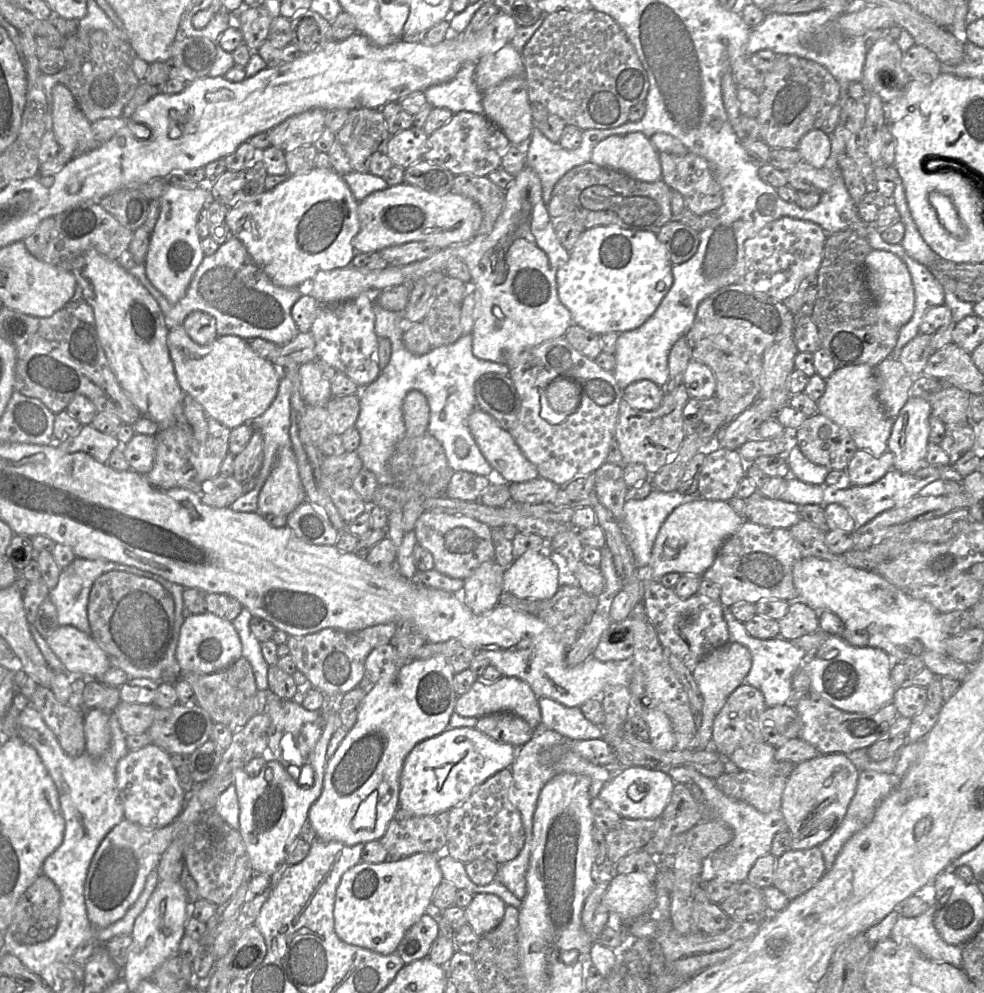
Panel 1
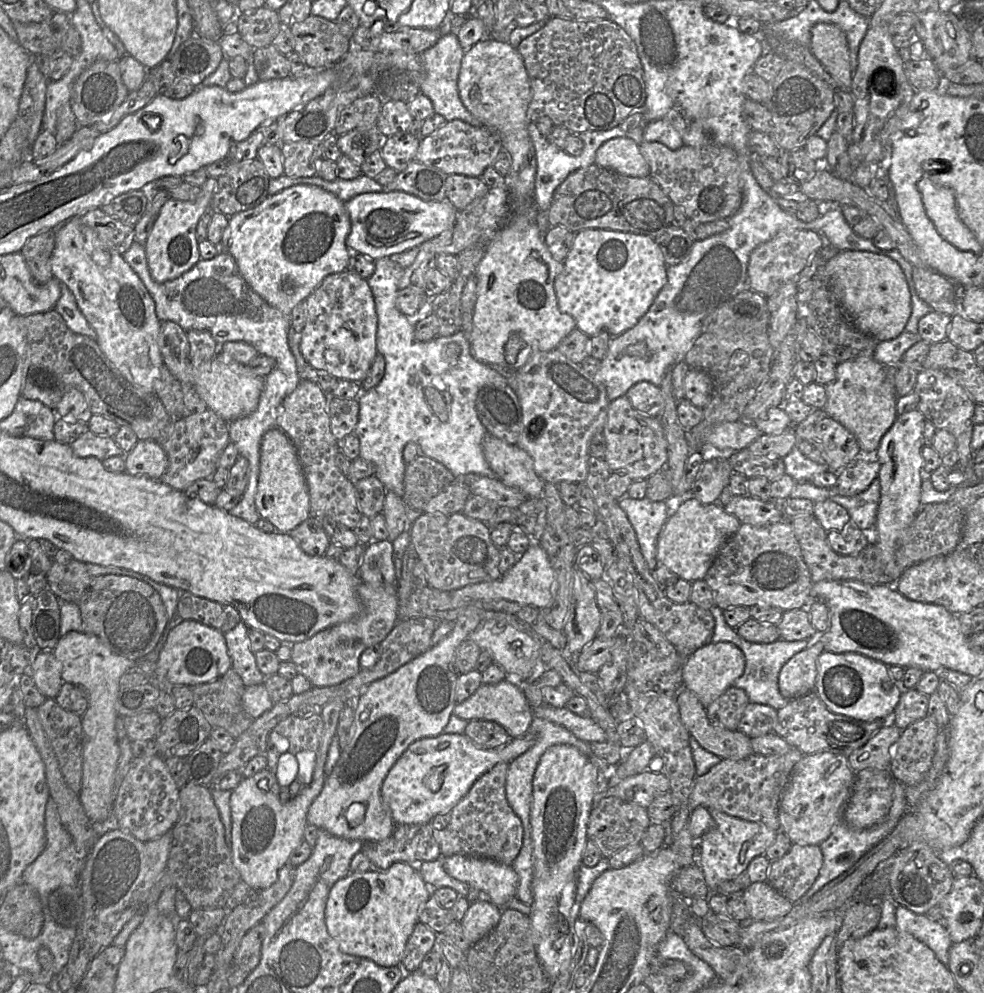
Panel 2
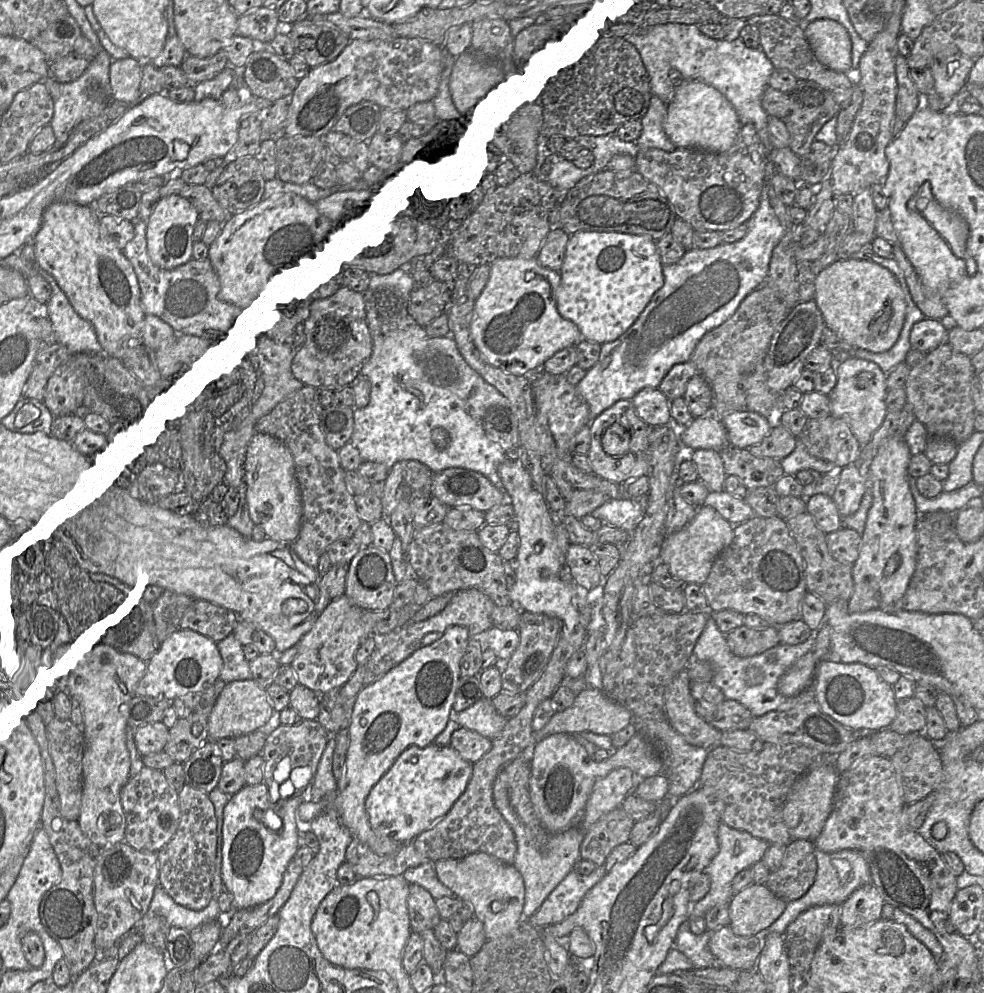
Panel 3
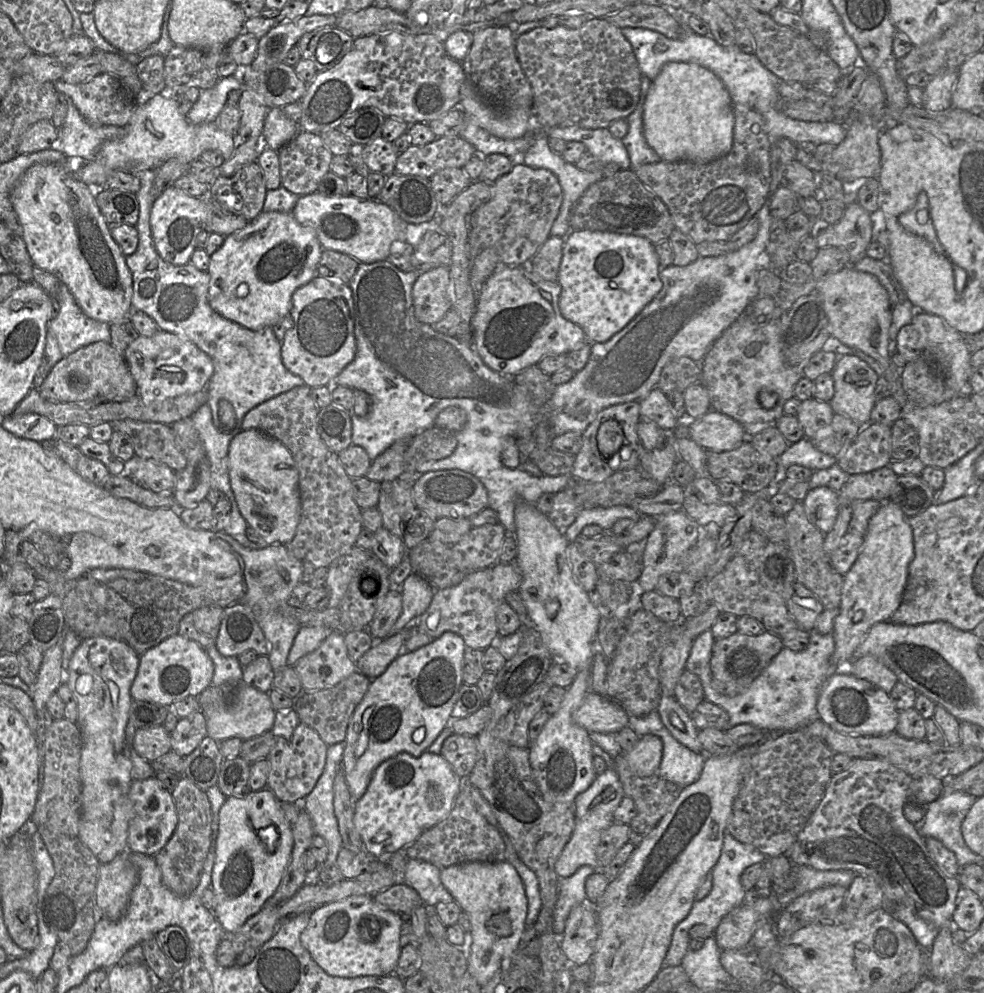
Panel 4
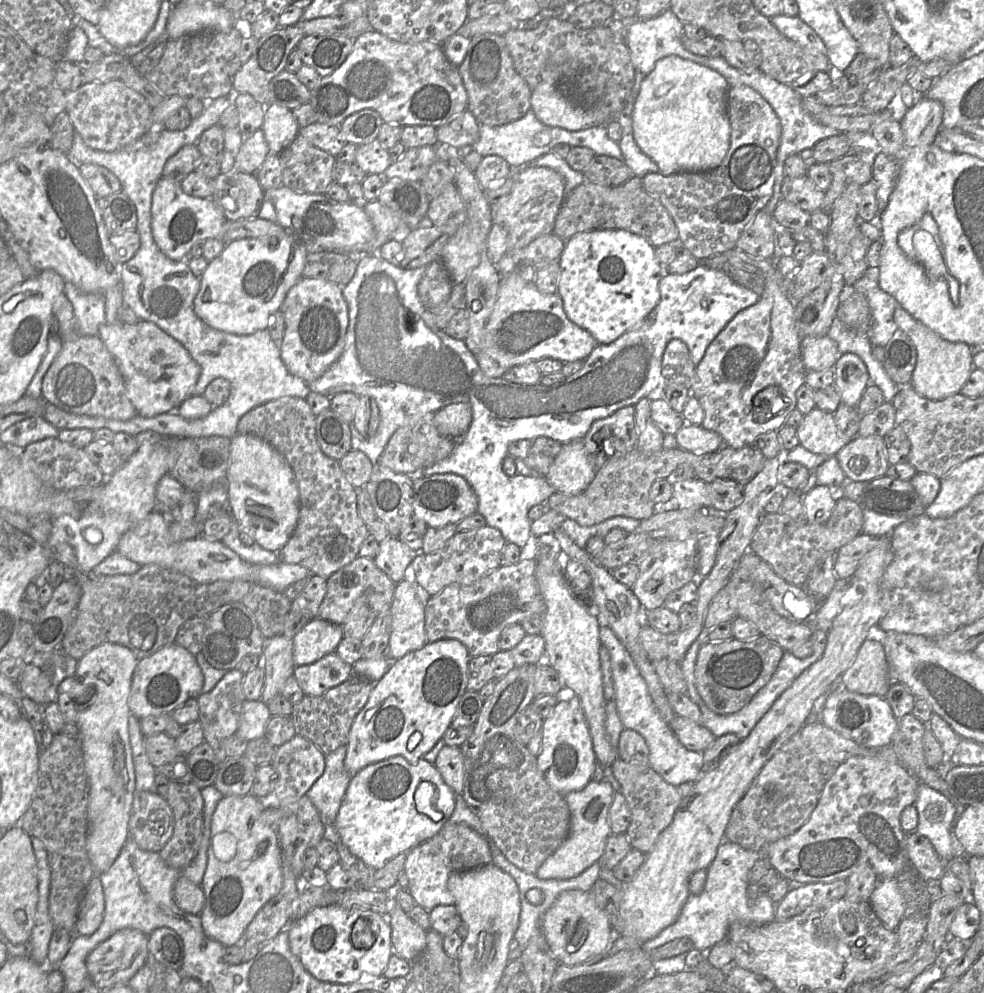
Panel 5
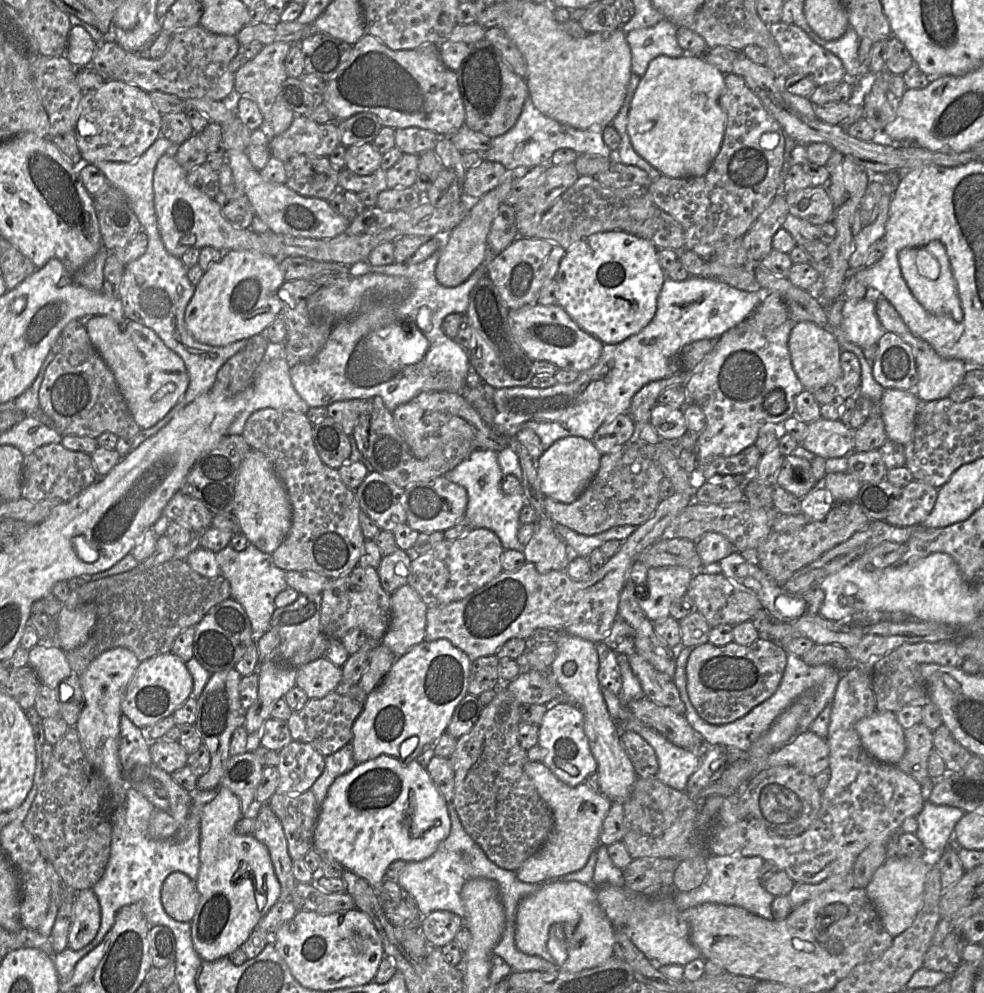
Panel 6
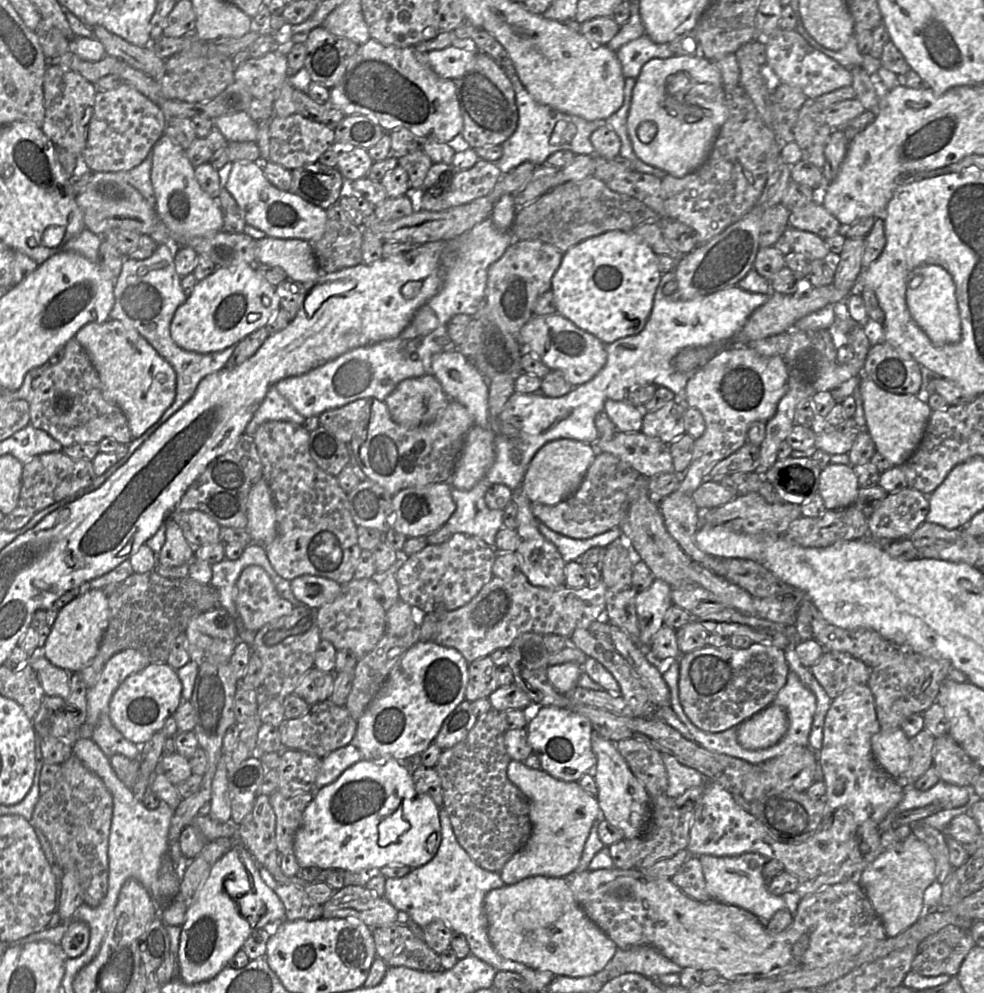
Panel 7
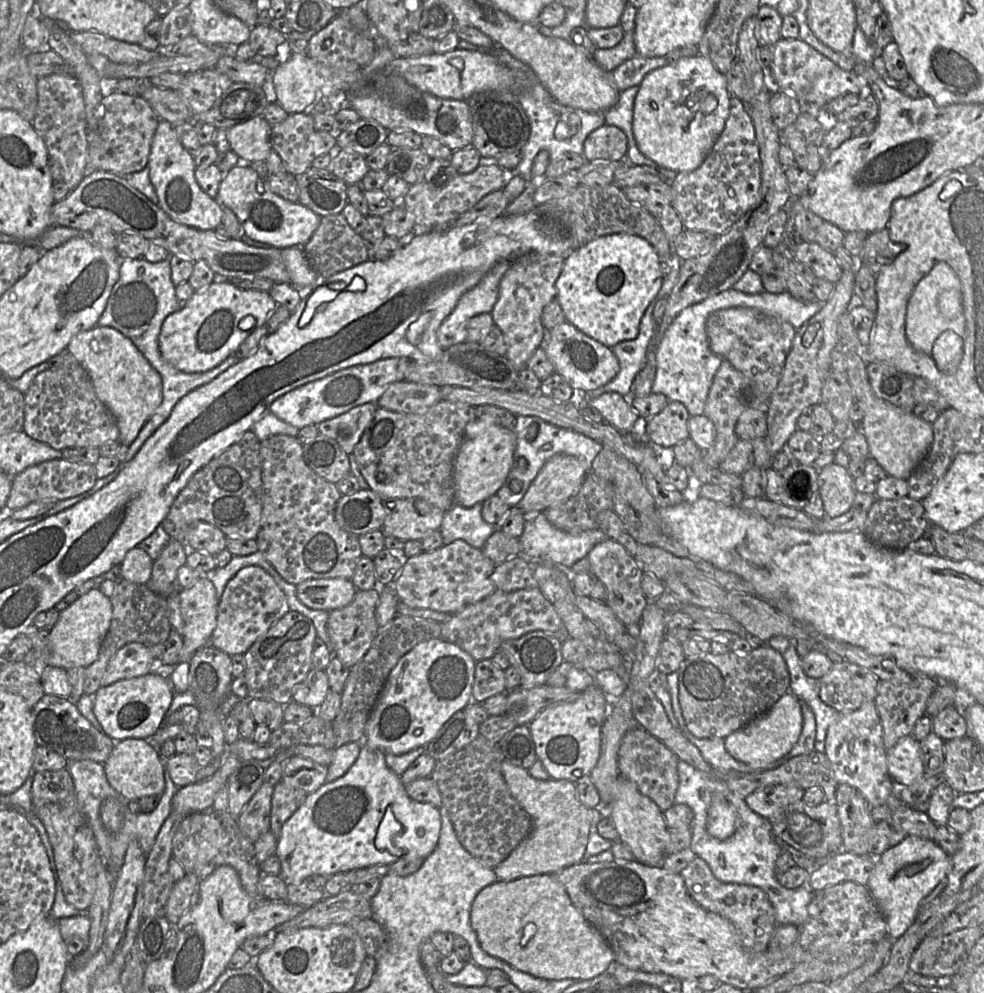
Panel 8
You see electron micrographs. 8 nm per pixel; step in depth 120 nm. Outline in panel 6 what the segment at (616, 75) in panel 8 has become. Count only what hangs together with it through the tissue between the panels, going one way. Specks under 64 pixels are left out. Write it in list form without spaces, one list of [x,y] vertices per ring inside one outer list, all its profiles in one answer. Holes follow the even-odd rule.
[[[662,18],[652,27],[628,32],[625,36],[631,52],[632,73],[643,76],[650,61],[660,55],[672,58],[689,55],[680,47],[676,29],[677,26]]]

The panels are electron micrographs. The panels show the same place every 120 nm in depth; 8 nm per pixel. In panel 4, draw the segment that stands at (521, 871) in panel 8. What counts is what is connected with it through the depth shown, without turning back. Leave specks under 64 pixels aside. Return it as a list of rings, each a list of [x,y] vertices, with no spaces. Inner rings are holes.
[[[608,768],[596,776],[592,784],[583,792],[579,793],[574,801],[575,825],[570,840],[563,848],[555,863],[555,872],[558,877],[569,877],[579,867],[589,865],[598,866],[596,849],[603,831],[614,821],[614,812],[625,796],[619,774],[614,768]]]

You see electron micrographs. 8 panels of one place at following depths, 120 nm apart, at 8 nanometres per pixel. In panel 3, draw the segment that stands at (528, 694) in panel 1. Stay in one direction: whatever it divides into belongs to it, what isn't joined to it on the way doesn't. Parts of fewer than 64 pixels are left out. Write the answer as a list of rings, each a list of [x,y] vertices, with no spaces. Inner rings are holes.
[[[486,697],[460,713],[453,708],[451,720],[457,722],[460,728],[474,730],[491,740],[499,736],[508,721],[497,712],[492,699]]]

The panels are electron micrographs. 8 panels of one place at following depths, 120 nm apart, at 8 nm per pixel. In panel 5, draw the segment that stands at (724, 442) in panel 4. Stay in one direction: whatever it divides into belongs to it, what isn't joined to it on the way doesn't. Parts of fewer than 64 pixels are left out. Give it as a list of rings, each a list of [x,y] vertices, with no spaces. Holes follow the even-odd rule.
[[[686,423],[675,434],[678,448],[693,453],[709,453],[723,447],[721,436],[711,430],[707,430],[702,425]]]

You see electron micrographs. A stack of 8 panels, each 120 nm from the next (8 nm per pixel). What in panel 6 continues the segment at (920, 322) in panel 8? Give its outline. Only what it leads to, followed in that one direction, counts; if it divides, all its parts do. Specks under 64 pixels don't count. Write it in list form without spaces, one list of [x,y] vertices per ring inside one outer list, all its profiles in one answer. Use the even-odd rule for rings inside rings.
[[[934,240],[928,243],[926,248],[940,265],[939,277],[932,281],[919,274],[916,265],[917,249],[915,248],[904,248],[899,253],[899,264],[902,276],[913,296],[924,309],[934,315],[950,315],[956,322],[961,322],[963,320],[963,310],[961,308],[956,282],[945,247],[941,242]]]

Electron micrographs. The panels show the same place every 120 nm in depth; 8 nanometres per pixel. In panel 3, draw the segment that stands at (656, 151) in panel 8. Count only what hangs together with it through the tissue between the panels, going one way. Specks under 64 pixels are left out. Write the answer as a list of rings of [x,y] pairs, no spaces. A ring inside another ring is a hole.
[[[698,80],[682,81],[667,103],[664,131],[676,148],[713,153],[727,151],[735,142],[741,123],[726,97],[713,86]]]

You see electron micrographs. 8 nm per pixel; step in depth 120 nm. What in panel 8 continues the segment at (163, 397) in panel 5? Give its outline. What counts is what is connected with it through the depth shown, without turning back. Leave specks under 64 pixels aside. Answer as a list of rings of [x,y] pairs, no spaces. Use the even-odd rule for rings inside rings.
[[[95,326],[77,333],[66,350],[87,371],[98,399],[114,415],[120,444],[130,445],[162,401],[162,379],[134,343],[118,330]]]

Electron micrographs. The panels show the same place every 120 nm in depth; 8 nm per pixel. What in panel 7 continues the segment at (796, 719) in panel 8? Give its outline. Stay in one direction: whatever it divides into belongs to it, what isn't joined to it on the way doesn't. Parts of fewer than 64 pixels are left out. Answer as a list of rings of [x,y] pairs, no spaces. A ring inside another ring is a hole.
[[[770,704],[738,726],[737,740],[747,750],[765,749],[779,742],[787,729],[788,717],[784,709]]]

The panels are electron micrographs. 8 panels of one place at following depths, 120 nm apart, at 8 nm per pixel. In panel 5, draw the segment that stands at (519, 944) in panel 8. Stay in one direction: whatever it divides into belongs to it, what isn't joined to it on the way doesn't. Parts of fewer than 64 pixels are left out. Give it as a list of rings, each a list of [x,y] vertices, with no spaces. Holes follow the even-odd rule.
[[[578,889],[560,893],[546,910],[541,923],[550,950],[558,962],[573,966],[603,954],[614,939],[614,932],[606,913],[597,904],[593,894]]]

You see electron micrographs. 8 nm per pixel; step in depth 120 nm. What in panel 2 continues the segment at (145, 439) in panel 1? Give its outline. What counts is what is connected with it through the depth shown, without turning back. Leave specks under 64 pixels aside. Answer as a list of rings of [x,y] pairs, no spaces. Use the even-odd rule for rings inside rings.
[[[138,440],[125,455],[125,472],[159,480],[168,466],[165,451],[154,440]]]

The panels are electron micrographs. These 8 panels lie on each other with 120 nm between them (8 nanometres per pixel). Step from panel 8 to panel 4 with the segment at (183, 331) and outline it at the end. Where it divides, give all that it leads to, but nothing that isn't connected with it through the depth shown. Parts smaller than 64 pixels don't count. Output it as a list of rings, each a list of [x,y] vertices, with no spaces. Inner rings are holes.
[[[261,212],[247,225],[225,236],[222,245],[210,256],[207,298],[211,308],[224,318],[250,330],[272,327],[289,314],[294,291],[317,275],[323,248],[313,228],[302,226],[291,212]]]

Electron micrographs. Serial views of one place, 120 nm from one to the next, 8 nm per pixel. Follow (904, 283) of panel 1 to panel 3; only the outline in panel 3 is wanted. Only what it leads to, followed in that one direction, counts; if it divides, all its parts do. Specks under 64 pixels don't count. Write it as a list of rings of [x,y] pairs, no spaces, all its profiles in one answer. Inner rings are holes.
[[[837,259],[815,280],[814,300],[826,327],[857,349],[888,351],[899,338],[906,316],[905,296],[895,276],[877,263]]]

